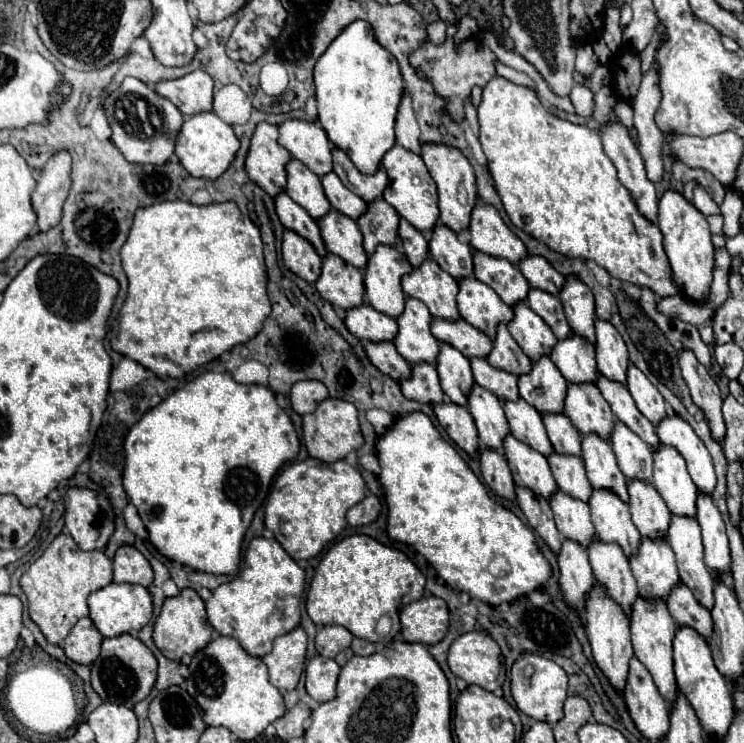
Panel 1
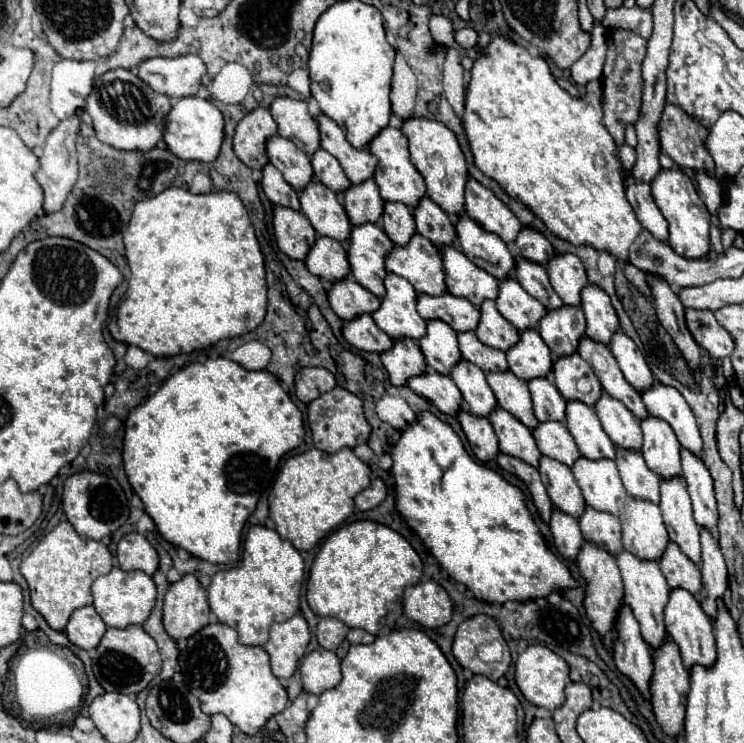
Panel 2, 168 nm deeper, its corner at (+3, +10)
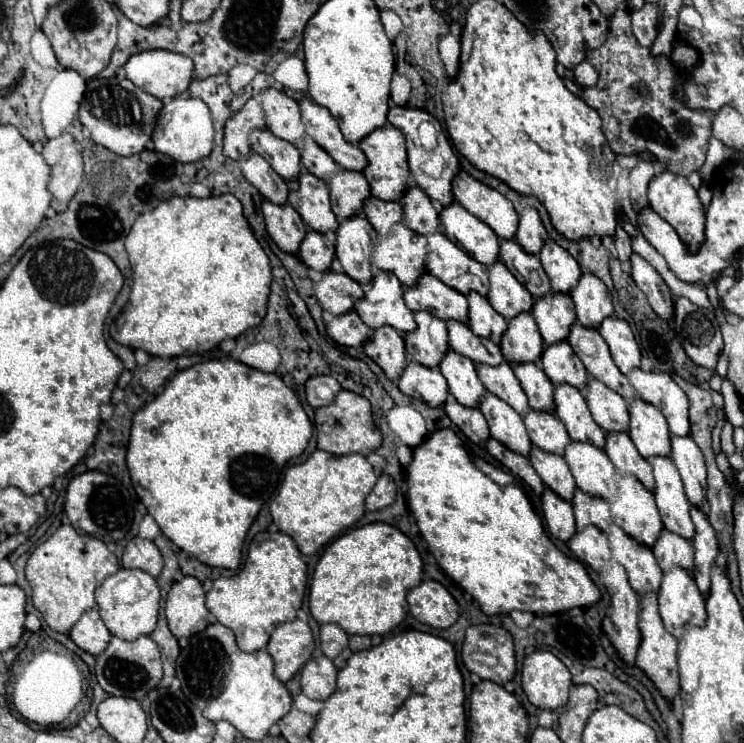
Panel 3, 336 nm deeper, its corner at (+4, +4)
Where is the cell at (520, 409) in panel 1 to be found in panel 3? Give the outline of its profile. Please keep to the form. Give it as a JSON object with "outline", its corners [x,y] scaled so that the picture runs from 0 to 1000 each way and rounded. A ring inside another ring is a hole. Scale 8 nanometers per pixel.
{"outline":[[[680,486],[667,494],[642,491],[642,507],[659,529],[664,529],[675,540],[680,540],[691,553],[696,553],[699,559],[704,559],[710,553],[712,545],[710,545],[707,529],[702,524],[699,513],[694,510],[688,494]]]}

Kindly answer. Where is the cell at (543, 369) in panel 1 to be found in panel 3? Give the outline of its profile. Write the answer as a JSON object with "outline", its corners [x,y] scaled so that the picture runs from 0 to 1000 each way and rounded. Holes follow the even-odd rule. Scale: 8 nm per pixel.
{"outline":[[[699,421],[685,429],[675,451],[672,470],[683,489],[715,486],[720,489],[731,472],[731,456],[712,421]]]}

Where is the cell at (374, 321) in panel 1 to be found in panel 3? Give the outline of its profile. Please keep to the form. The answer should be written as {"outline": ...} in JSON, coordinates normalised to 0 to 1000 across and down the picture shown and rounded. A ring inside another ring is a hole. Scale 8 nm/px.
{"outline":[[[435,365],[435,373],[422,384],[422,397],[433,416],[446,424],[460,424],[476,413],[478,402],[489,397],[489,389],[465,367]]]}

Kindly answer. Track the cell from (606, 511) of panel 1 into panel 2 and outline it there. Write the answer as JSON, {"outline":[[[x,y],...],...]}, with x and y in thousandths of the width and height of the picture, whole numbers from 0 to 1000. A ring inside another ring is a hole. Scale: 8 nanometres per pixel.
{"outline":[[[778,615],[767,634],[784,661],[789,680],[824,693],[835,690],[843,674],[843,661],[835,650],[827,620],[792,620],[786,615]]]}

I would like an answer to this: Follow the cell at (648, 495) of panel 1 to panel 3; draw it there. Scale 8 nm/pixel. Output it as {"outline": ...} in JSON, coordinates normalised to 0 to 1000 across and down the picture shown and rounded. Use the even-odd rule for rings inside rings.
{"outline":[[[820,580],[815,585],[815,599],[812,599],[815,612],[823,618],[823,623],[831,629],[836,639],[852,639],[858,642],[868,658],[879,661],[879,645],[876,645],[876,629],[874,623],[858,610],[855,599],[841,583],[828,583]]]}

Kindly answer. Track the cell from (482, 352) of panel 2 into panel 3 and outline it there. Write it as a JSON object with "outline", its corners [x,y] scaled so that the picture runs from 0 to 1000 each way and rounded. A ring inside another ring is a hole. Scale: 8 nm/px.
{"outline":[[[602,429],[599,437],[602,437],[602,464],[618,478],[634,483],[637,489],[651,491],[672,491],[677,486],[672,467],[659,456],[637,451],[626,435]]]}

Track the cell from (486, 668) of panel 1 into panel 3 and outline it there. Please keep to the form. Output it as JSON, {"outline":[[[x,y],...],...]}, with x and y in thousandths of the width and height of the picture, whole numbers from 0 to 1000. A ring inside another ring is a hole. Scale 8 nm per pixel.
{"outline":[[[663,840],[637,841],[626,849],[621,887],[629,903],[669,922],[685,917],[695,902],[688,855]]]}

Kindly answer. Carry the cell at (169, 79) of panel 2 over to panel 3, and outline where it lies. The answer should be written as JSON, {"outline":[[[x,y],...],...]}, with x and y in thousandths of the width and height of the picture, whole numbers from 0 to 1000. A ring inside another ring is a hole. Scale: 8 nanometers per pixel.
{"outline":[[[204,66],[180,71],[167,87],[169,104],[196,125],[223,133],[247,125],[261,104],[261,85],[250,74]]]}

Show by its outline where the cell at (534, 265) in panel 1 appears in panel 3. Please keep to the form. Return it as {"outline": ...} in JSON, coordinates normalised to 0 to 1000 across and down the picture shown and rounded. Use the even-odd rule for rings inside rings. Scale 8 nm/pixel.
{"outline":[[[710,279],[699,287],[699,303],[696,303],[696,311],[694,311],[694,319],[691,319],[704,338],[710,341],[723,341],[728,335],[728,330],[734,327],[737,322],[737,314],[726,297],[726,289],[718,279]]]}

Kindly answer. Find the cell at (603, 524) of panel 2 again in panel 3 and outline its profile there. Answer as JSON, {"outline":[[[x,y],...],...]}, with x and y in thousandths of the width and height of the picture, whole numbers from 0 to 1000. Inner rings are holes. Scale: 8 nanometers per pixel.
{"outline":[[[777,658],[769,669],[769,682],[772,682],[777,715],[780,715],[780,709],[788,709],[788,707],[801,707],[801,709],[817,715],[817,709],[823,707],[820,680],[817,680],[815,672],[790,666],[790,664]]]}

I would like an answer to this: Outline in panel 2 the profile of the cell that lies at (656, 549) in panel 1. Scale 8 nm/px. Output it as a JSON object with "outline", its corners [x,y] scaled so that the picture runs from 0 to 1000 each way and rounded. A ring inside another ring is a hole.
{"outline":[[[845,669],[832,699],[837,707],[837,736],[845,739],[845,744],[856,744],[856,750],[867,750],[870,755],[883,755],[883,750],[894,744],[894,734],[899,734],[899,720],[888,699],[888,688],[880,677]]]}

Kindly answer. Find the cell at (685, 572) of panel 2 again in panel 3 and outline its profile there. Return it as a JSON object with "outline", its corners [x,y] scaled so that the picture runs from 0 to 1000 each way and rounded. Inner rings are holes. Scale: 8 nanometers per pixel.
{"outline":[[[890,712],[890,720],[879,731],[876,742],[879,742],[879,750],[882,750],[884,760],[890,763],[890,769],[898,769],[906,760],[919,763],[922,769],[930,769],[930,763],[933,763],[930,731],[898,712]]]}

